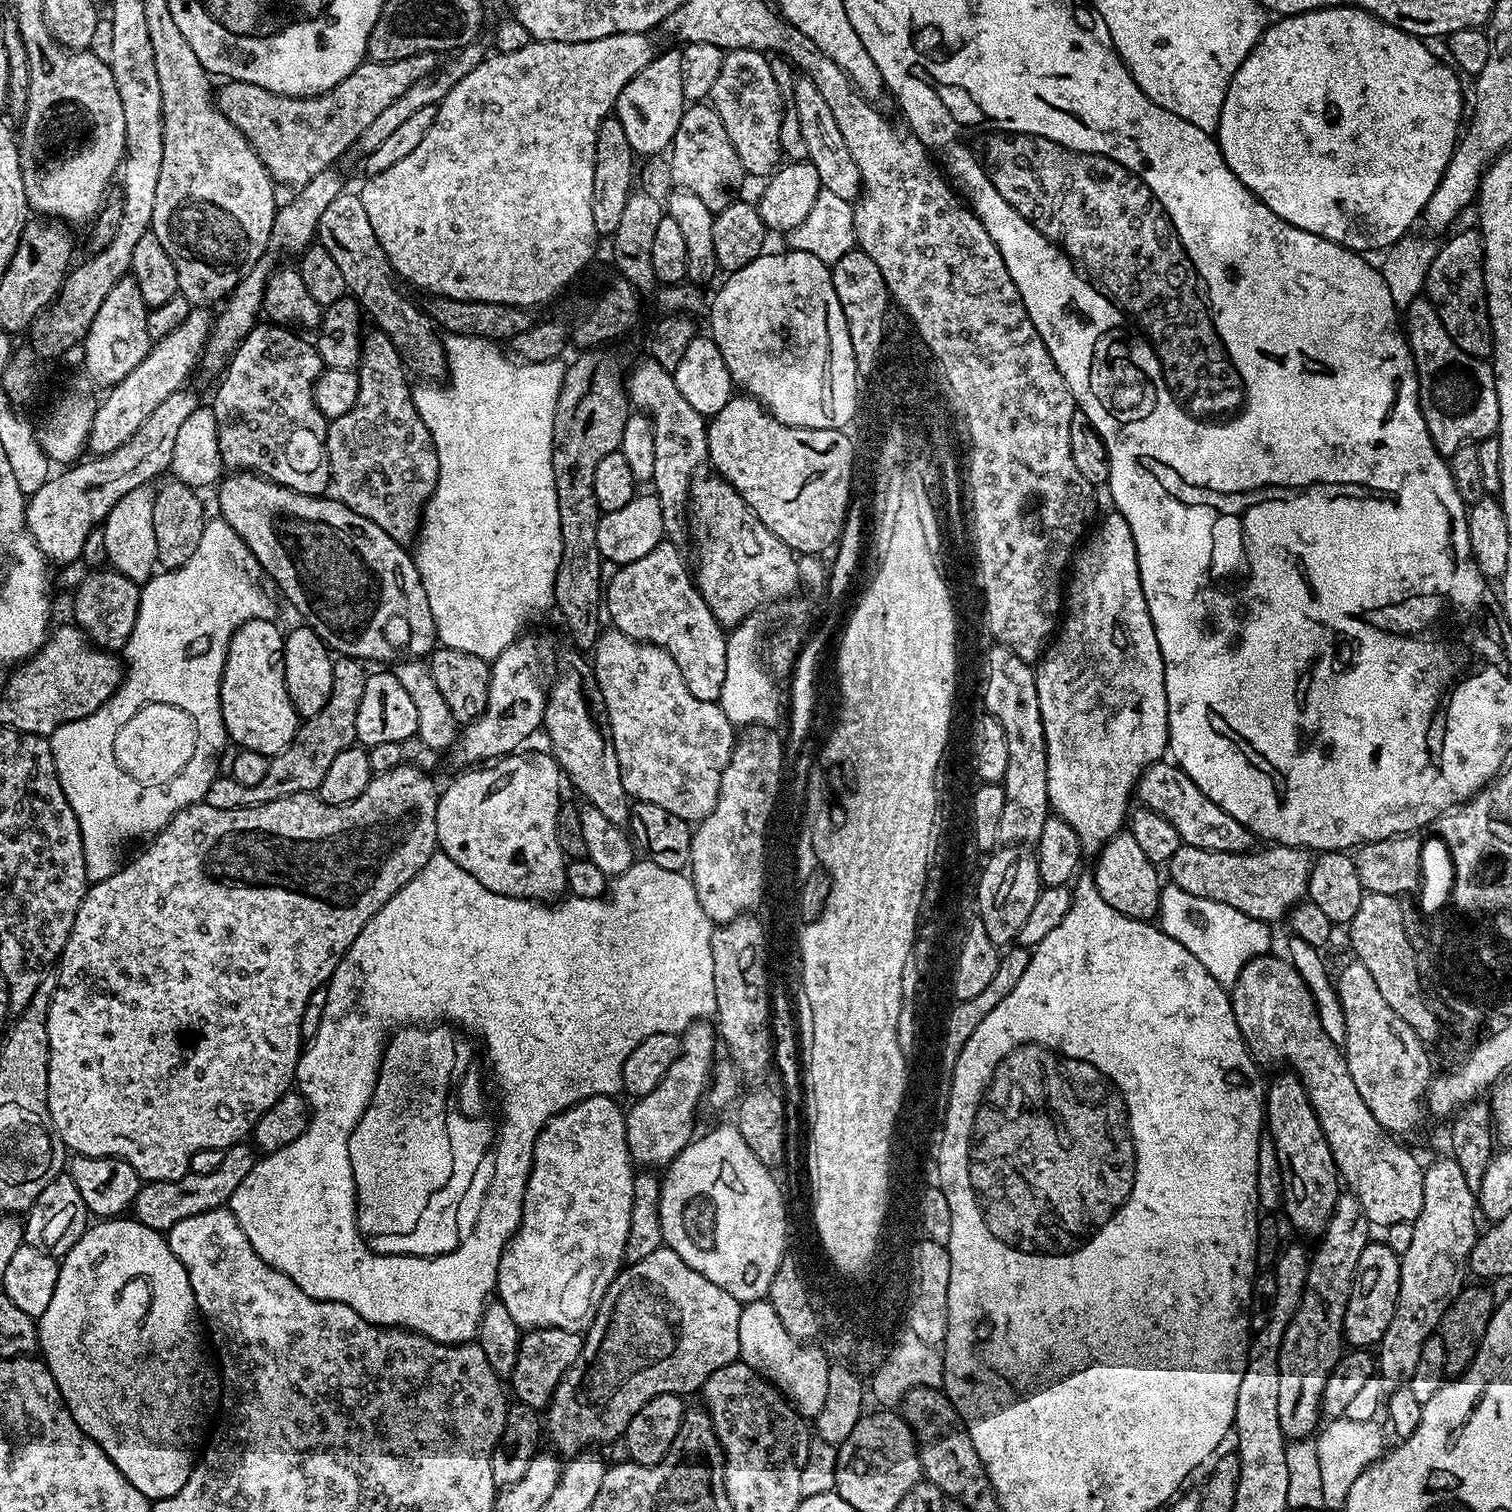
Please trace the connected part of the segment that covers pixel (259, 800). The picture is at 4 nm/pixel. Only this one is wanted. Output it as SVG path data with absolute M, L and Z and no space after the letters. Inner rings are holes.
M337 655L332 661L334 682L326 706L322 706L318 714L307 717L297 727L292 743L269 759L266 778L262 778L258 786L242 786L242 782L234 782L231 774L217 775L216 780L210 782L210 790L206 790L203 803L215 806L218 810L234 810L274 802L278 798L303 792L315 793L322 786L322 778L326 778L326 769L334 763L334 758L357 743L358 705L362 703L362 694L366 691L370 675L369 669L364 668L367 667L363 660Z

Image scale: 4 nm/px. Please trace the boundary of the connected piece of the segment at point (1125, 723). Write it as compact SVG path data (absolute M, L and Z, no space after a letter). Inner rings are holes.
M1113 510L1103 519L1091 529L1071 561L1066 611L1058 635L1036 668L1048 755L1048 803L1078 834L1081 849L1092 854L1099 853L1125 827L1130 816L1128 803L1134 800L1140 775L1148 765L1163 761L1169 751L1164 663L1142 590L1134 534L1120 512Z

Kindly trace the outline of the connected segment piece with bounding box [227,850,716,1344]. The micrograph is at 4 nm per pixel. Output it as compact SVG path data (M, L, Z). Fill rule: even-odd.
M438 850L414 879L406 882L406 886L393 894L382 910L378 910L378 914L374 914L374 918L362 926L358 938L354 938L350 950L341 958L340 965L326 985L328 993L326 1006L322 1010L322 1022L315 1036L311 1037L309 1044L312 1045L309 1048L307 1045L301 1051L300 1061L296 1064L295 1087L308 1101L312 1111L308 1118L308 1129L294 1138L290 1146L282 1146L282 1150L261 1155L254 1170L246 1174L242 1186L234 1190L227 1203L238 1226L242 1226L246 1238L250 1238L250 1246L254 1246L256 1253L270 1267L286 1273L296 1283L298 1290L310 1298L342 1302L350 1306L350 1310L362 1314L366 1322L378 1324L381 1328L407 1328L409 1332L421 1332L439 1344L475 1341L484 1307L496 1290L498 1262L504 1247L512 1241L512 1235L520 1225L524 1191L532 1169L534 1142L546 1122L591 1096L615 1097L616 1091L619 1093L624 1086L622 1066L626 1066L630 1050L634 1050L642 1038L650 1038L650 1034L683 1034L691 1024L707 1021L715 1013L714 925L702 910L702 902L698 902L698 894L684 872L662 870L662 866L647 858L640 858L611 881L605 895L598 898L569 895L567 899L548 903L494 894L494 890L486 890L478 878L466 874L466 870L459 868L448 855ZM440 1020L460 1022L480 1032L488 1040L488 1058L448 1058L446 1026L440 1026ZM492 1040L496 1040L496 1044L502 1048L504 1058L492 1056ZM508 1042L516 1048L516 1058L508 1058ZM486 1160L492 1160L492 1172L488 1172L488 1184L484 1184L484 1192L480 1192L480 1208L476 1208L476 1216L472 1216L472 1228L464 1232L464 1228L460 1228L460 1216L468 1212L468 1204L464 1204L462 1198L466 1196L480 1164ZM388 1196L396 1196L396 1201L389 1212L384 1212ZM440 1196L444 1196L444 1213L440 1213ZM440 1223L444 1223L441 1236ZM396 1232L408 1240L414 1239L416 1232L428 1232L428 1236L420 1240L424 1248L412 1248L409 1252L383 1252L380 1247L387 1240L394 1239Z

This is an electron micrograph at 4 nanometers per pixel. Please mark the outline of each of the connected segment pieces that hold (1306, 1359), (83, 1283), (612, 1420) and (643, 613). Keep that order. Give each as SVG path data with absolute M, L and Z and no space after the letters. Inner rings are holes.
M1342 1194L1336 1200L1323 1236L1319 1237L1320 1245L1311 1253L1302 1302L1298 1302L1298 1310L1290 1326L1286 1326L1278 1362L1278 1422L1289 1441L1311 1437L1311 1432L1317 1431L1316 1423L1322 1420L1320 1395L1326 1390L1326 1378L1330 1378L1346 1344L1344 1319L1348 1295L1358 1270L1358 1258L1362 1258L1362 1250L1370 1242L1368 1231L1368 1219L1356 1197Z
M104 1218L93 1223L82 1234L82 1238L74 1242L71 1250L59 1261L59 1265L58 1282L54 1286L54 1295L50 1297L50 1306L46 1306L46 1310L38 1317L39 1355L47 1364L74 1422L78 1422L80 1429L104 1451L106 1458L110 1458L110 1462L114 1462L114 1466L122 1470L126 1482L130 1482L134 1490L142 1490L142 1494L150 1502L170 1498L178 1494L178 1490L186 1486L186 1478L190 1478L198 1453L206 1440L204 1427L211 1420L213 1423L220 1406L222 1391L220 1373L210 1355L206 1328L202 1323L200 1307L194 1298L194 1290L190 1286L190 1278L182 1262L178 1262L178 1258L170 1250L167 1239L161 1233L150 1230L150 1226L138 1223L134 1218Z
M666 1246L654 1250L654 1254L642 1258L642 1262L634 1262L621 1268L612 1285L606 1290L594 1322L588 1327L588 1331L584 1336L584 1349L580 1352L580 1359L560 1379L552 1395L552 1400L548 1403L546 1409L546 1436L547 1439L548 1436L552 1439L553 1446L551 1445L551 1447L561 1457L571 1458L591 1449L593 1446L598 1446L594 1444L607 1445L624 1435L628 1423L634 1418L634 1414L638 1414L638 1410L642 1410L642 1406L646 1406L646 1402L650 1402L662 1394L685 1394L684 1392L692 1392L695 1388L696 1391L703 1389L704 1383L710 1378L710 1374L714 1374L714 1370L722 1370L722 1366L737 1363L740 1355L738 1318L740 1317L741 1307L741 1301L736 1300L730 1294L726 1294L726 1290L722 1290L722 1286L714 1286L714 1282L710 1282L710 1278L702 1278L702 1274L698 1274L698 1270L686 1266L686 1262L682 1262L682 1258L678 1258L678 1254L674 1254L674 1250L670 1250Z
M662 542L654 546L650 554L638 558L638 562L619 565L606 584L606 616L612 619L611 627L615 631L666 650L666 654L678 662L678 670L682 670L682 678L686 678L686 686L690 686L694 698L702 698L702 702L717 702L722 694L722 682L726 682L728 637L714 618L710 606L706 606L689 565L687 568L680 557L680 551L673 543Z

